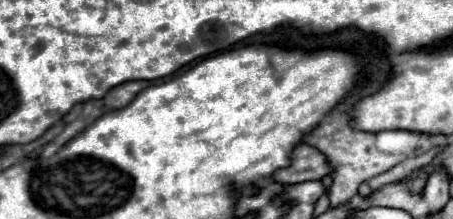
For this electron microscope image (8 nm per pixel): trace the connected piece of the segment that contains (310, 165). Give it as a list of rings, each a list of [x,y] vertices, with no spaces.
[[[299,143],[291,153],[291,163],[285,169],[277,169],[271,175],[271,181],[293,185],[311,179],[323,179],[329,173],[333,173],[333,167],[329,165],[329,161],[325,161],[325,155],[311,145]]]

